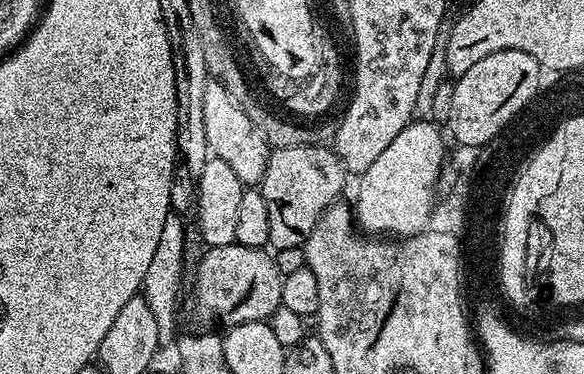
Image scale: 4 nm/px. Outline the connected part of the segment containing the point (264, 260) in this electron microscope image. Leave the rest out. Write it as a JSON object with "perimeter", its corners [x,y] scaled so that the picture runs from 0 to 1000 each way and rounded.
{"perimeter":[[[406,644],[387,658],[360,658],[336,693],[334,709],[330,840],[351,869],[346,874],[390,877],[425,861],[450,861],[483,818],[485,738],[474,714],[473,687],[459,666],[411,658]]]}

